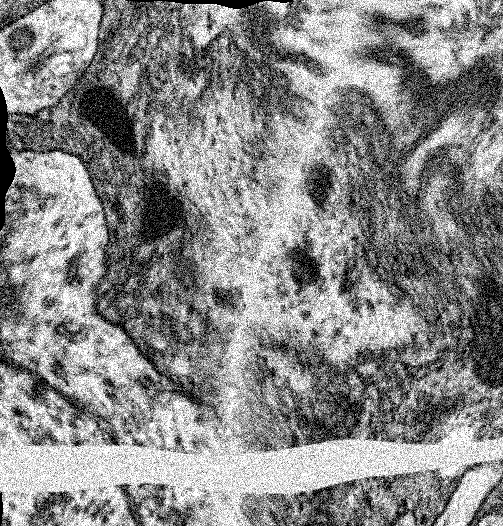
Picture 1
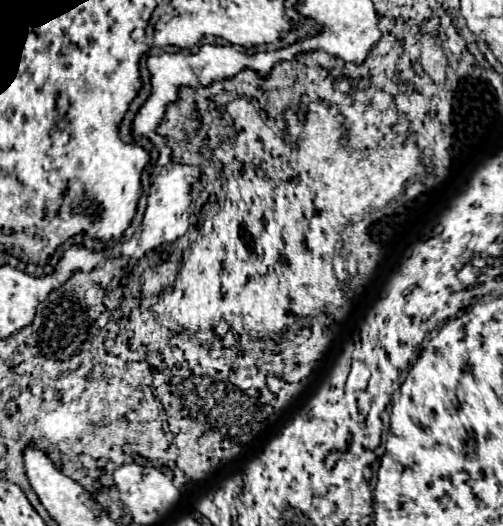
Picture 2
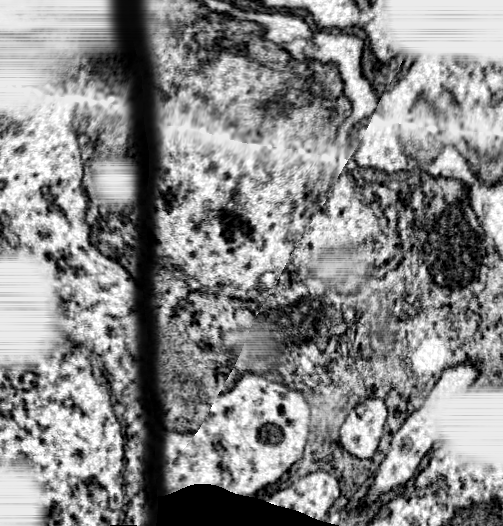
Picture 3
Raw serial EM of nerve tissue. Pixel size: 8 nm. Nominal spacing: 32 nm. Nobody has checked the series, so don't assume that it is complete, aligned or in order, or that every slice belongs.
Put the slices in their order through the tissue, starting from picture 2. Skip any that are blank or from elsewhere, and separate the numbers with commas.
2, 3, 1

